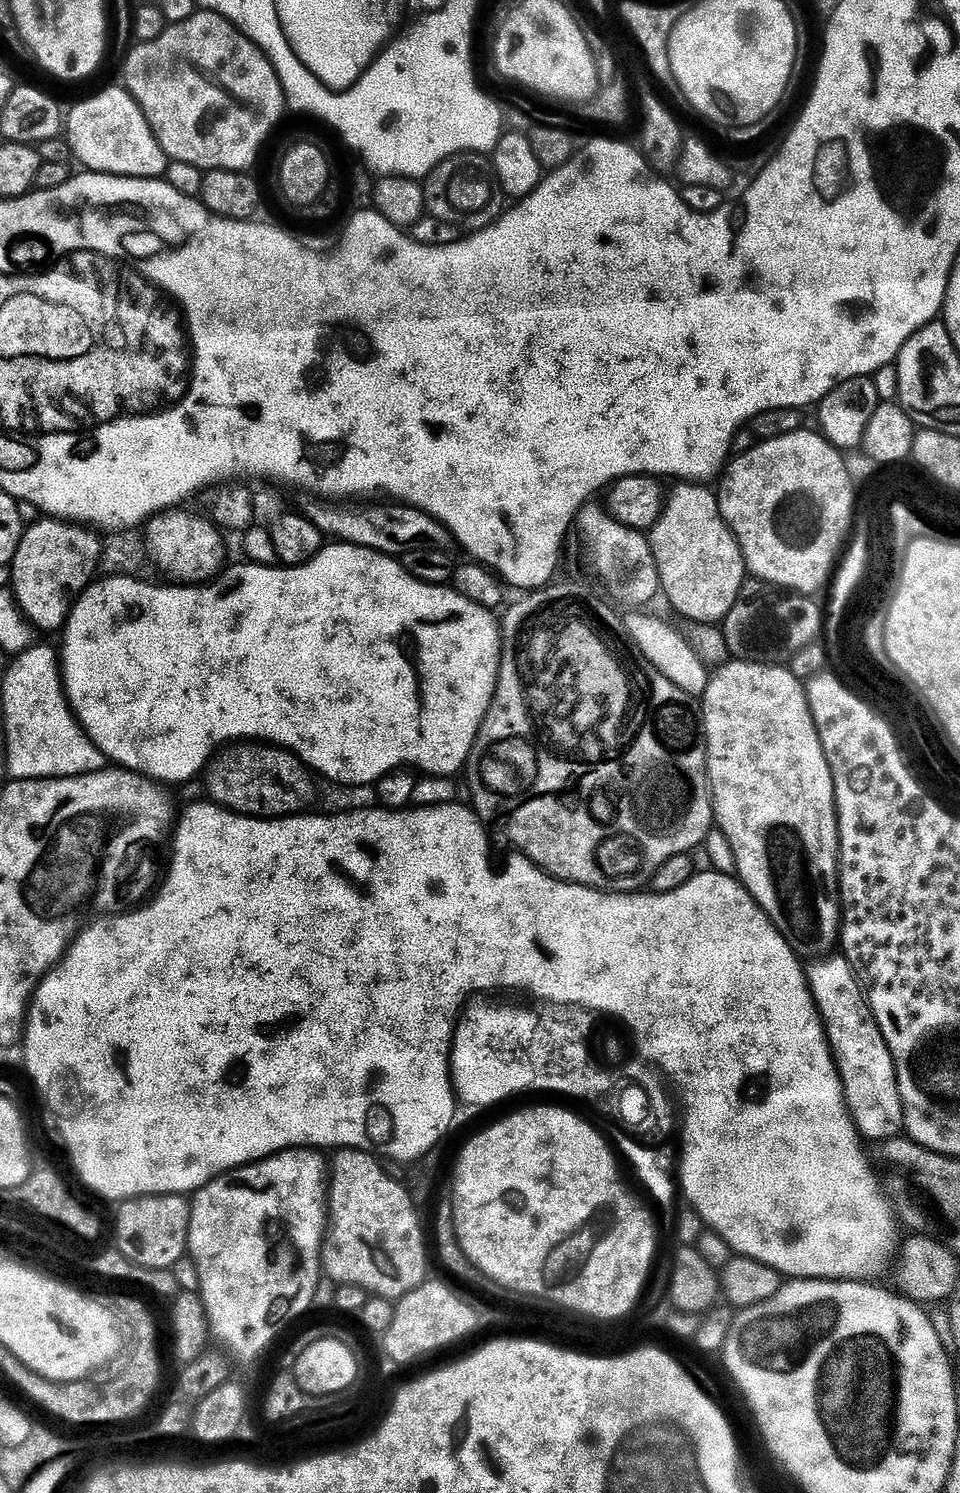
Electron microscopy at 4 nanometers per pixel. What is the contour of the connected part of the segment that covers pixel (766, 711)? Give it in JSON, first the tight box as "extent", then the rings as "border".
{"extent":[702,659,842,949],"border":[[[729,659],[711,673],[708,689],[702,703],[702,735],[708,750],[708,780],[712,784],[712,811],[714,824],[730,844],[736,859],[736,873],[741,884],[756,900],[756,905],[765,912],[772,925],[783,934],[789,944],[801,949],[812,948],[815,944],[837,943],[840,934],[842,909],[838,891],[838,869],[840,867],[840,824],[836,820],[836,791],[826,754],[822,750],[820,735],[810,710],[810,702],[805,685],[787,667],[774,664],[757,664],[754,660]]]}

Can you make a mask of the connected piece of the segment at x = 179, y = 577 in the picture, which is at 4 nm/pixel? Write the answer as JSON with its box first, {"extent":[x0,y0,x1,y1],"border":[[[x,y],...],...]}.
{"extent":[142,510,226,586],"border":[[[184,510],[157,512],[147,521],[142,535],[144,545],[148,548],[148,559],[172,579],[169,581],[177,585],[199,586],[211,582],[220,575],[226,564],[221,529],[203,514],[180,511]]]}

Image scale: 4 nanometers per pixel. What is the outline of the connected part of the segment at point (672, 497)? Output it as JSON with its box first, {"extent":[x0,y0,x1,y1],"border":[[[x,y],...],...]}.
{"extent":[650,482,746,625],"border":[[[680,482],[673,492],[667,493],[664,510],[658,522],[650,530],[653,557],[660,575],[662,596],[672,603],[672,608],[680,616],[692,620],[693,625],[719,625],[730,614],[740,591],[746,586],[744,555],[738,546],[736,536],[728,529],[728,523],[720,513],[717,493],[700,482]]]}

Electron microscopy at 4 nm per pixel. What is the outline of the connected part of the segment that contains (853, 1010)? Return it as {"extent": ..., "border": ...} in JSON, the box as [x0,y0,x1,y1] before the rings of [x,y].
{"extent":[807,954,905,1142],"border":[[[843,954],[828,956],[825,960],[816,960],[807,965],[808,989],[812,991],[812,1001],[816,1004],[816,1011],[824,1021],[824,1032],[828,1035],[828,1044],[832,1048],[832,1057],[836,1060],[836,1068],[840,1071],[840,1081],[844,1087],[844,1100],[848,1104],[848,1113],[856,1124],[856,1131],[865,1141],[878,1140],[885,1142],[892,1137],[899,1137],[905,1131],[904,1103],[898,1090],[896,1067],[890,1046],[886,1038],[882,1038],[882,1030],[868,1004],[865,985],[856,971],[850,966]]]}

